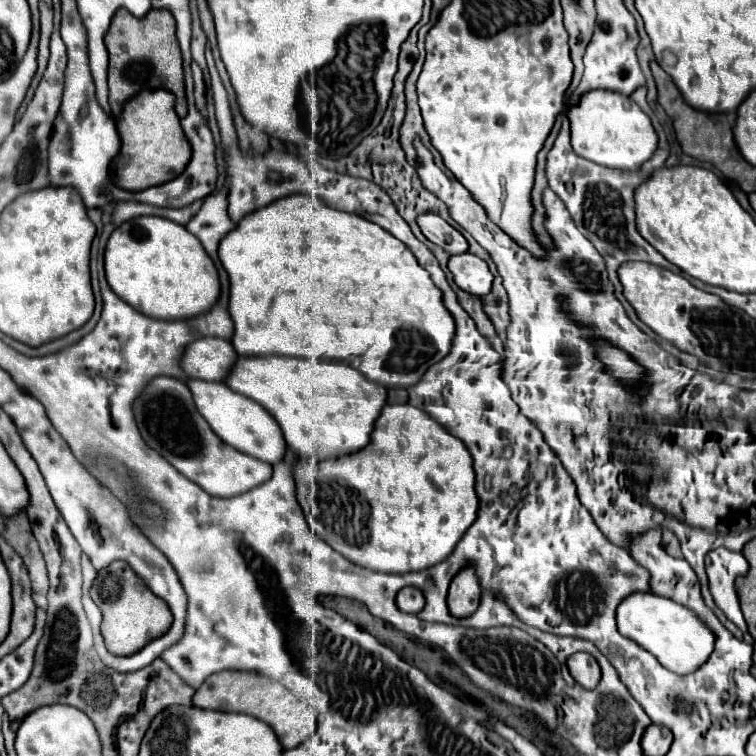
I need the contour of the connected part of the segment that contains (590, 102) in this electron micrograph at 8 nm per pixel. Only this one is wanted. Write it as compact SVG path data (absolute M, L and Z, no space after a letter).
M588 92L580 98L578 106L568 110L568 118L572 122L570 134L574 152L606 168L636 172L658 150L658 136L650 118L632 98L618 96L618 92Z

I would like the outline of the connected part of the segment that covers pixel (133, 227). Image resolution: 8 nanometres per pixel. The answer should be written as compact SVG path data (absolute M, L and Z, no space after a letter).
M140 216L116 228L106 244L104 268L110 288L134 310L156 320L188 320L206 314L218 300L218 270L198 238L158 216Z

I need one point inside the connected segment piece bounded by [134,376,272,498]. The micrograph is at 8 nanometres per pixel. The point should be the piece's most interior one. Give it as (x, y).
(167, 417)

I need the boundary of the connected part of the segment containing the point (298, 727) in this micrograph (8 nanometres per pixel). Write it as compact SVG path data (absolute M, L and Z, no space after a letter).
M216 672L214 676L206 678L204 684L196 690L192 704L196 708L204 708L204 710L240 712L240 714L250 714L250 716L258 718L274 730L274 734L278 736L284 750L298 746L316 728L312 710L302 700L292 696L278 682L268 680L266 676L252 674L252 672Z

